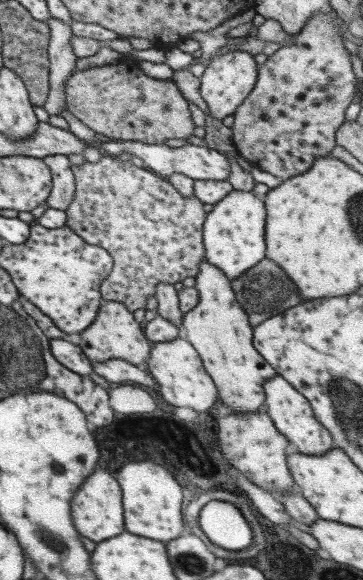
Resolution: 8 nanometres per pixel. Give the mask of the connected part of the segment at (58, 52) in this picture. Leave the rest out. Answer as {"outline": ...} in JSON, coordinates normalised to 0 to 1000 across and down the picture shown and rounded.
{"outline":[[[135,29],[124,38],[132,45],[132,164],[116,186],[132,200],[163,200],[182,188],[176,178],[176,141],[196,131],[207,110],[193,66],[198,64],[190,41]]]}

